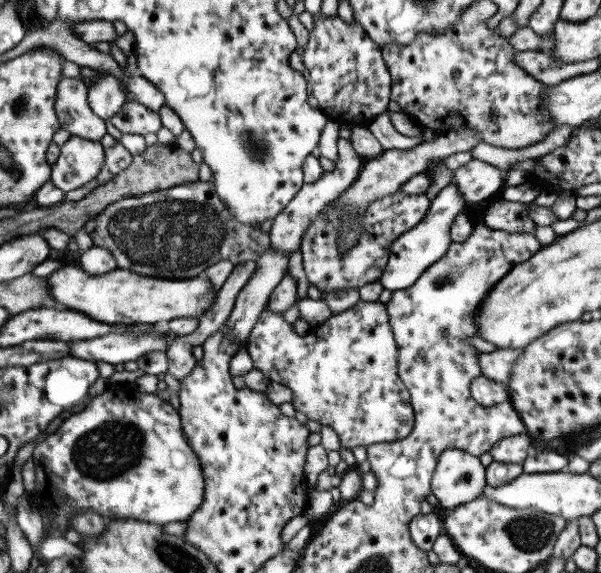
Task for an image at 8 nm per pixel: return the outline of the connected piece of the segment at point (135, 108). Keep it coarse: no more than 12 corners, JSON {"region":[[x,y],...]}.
{"region":[[135,100],[106,120],[122,134],[144,136],[161,128],[158,111]]}

